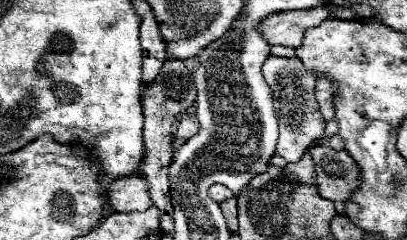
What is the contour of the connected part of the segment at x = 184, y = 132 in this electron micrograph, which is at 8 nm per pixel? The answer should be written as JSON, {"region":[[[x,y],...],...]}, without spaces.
{"region":[[[183,115],[181,117],[181,121],[179,121],[179,125],[177,125],[177,137],[181,137],[181,139],[189,139],[189,137],[193,137],[195,133],[199,131],[199,121],[197,121],[197,117],[195,115]]]}

